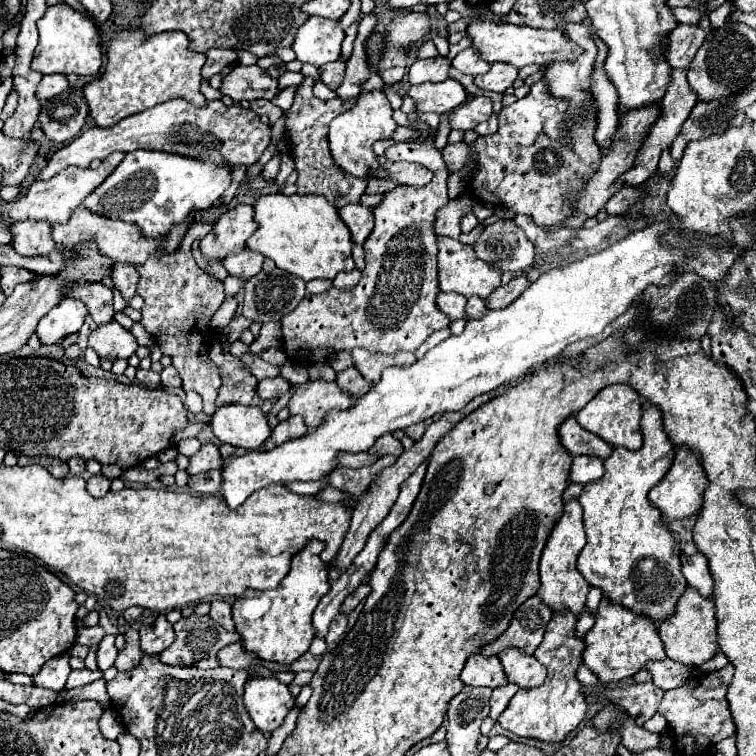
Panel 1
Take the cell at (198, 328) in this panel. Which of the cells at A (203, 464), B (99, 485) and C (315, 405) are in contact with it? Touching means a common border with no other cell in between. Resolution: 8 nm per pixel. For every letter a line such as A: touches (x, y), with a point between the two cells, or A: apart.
A: apart
B: apart
C: apart

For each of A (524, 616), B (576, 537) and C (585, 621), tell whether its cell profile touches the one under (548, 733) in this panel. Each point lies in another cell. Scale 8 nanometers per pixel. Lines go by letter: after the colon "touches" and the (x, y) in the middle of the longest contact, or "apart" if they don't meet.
A: touches (543, 633)
B: touches (564, 610)
C: touches (575, 629)

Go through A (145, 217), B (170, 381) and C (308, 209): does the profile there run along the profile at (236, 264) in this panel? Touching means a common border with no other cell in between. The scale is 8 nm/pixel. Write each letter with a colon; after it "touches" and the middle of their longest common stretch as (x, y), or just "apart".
A: apart
B: apart
C: touches (256, 251)

